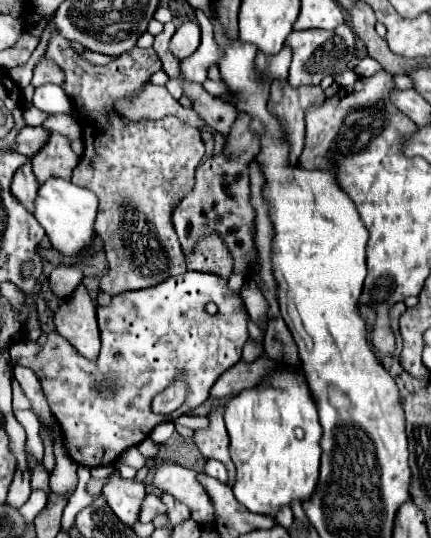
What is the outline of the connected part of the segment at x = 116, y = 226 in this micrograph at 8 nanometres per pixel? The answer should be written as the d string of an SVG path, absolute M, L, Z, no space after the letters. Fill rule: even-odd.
M59 35L51 37L45 59L63 69L63 91L81 113L85 153L73 171L73 183L93 191L99 199L95 233L103 239L109 261L109 272L101 279L99 291L119 295L185 273L185 255L181 257L171 213L177 199L193 189L195 169L205 155L201 133L175 117L127 123L111 107L115 99L141 89L151 73L161 69L161 59L153 49L135 47L109 65L97 67L81 61L69 41Z

